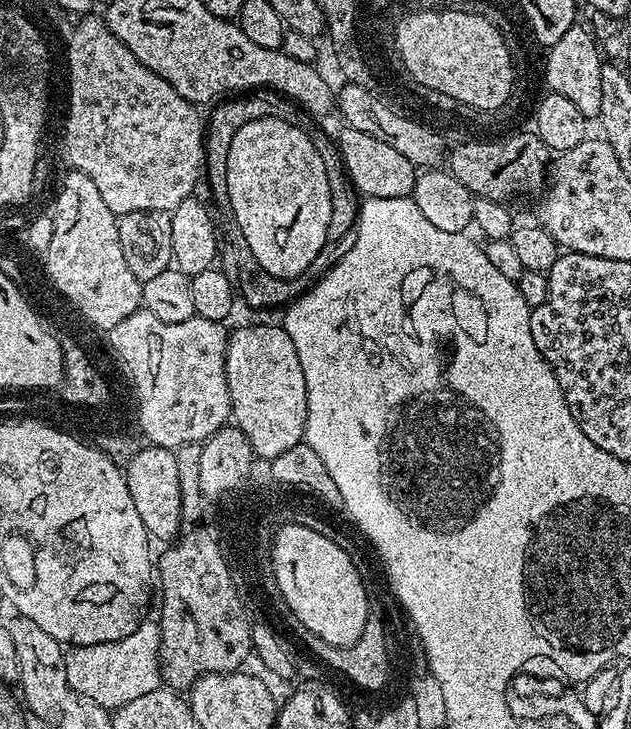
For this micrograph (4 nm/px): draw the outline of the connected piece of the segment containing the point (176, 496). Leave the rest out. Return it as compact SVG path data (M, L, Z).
M141 446L128 463L128 467L123 469L123 474L126 486L130 490L130 498L134 498L138 518L142 518L142 526L146 526L149 537L153 541L175 541L182 531L180 522L182 494L178 484L178 462L175 451L170 448Z

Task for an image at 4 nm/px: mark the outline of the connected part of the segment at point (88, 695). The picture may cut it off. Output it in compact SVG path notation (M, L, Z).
M150 620L141 621L134 634L116 642L94 643L84 647L77 645L69 649L64 657L69 687L80 697L94 701L109 712L161 687L160 625Z

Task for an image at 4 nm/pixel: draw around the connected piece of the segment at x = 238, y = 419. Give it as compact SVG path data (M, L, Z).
M252 324L233 331L226 350L226 382L232 403L231 419L249 440L253 453L270 462L304 440L308 417L306 374L298 362L298 350L283 327Z

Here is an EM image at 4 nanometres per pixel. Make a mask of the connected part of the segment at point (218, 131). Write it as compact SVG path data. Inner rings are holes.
M256 90L248 97L230 98L225 102L217 103L211 109L211 111L213 110L212 117L207 117L206 120L205 149L207 154L204 169L210 190L213 192L212 204L215 207L220 207L224 214L231 213L230 194L226 190L226 158L228 155L225 152L230 148L230 142L236 131L242 126L246 126L246 122L254 122L258 118L276 115L280 108L284 108L284 112L292 112L292 116L296 116L296 120L304 120L304 131L311 135L314 150L318 150L318 154L322 158L322 166L326 166L326 178L330 182L330 202L332 203L330 226L328 227L329 241L335 242L335 240L342 239L344 235L347 237L356 227L356 218L360 215L362 200L356 191L356 187L352 185L348 171L344 169L337 141L333 137L331 140L322 129L316 128L317 121L309 113L303 111L295 100L290 100L279 92L272 91L269 96L264 96L259 90Z

